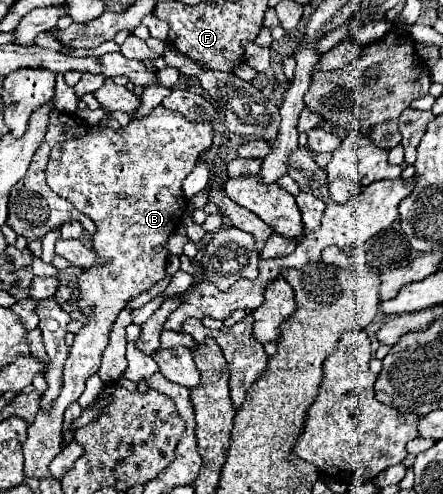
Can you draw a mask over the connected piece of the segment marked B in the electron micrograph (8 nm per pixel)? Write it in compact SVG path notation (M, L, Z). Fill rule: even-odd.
M156 106L148 116L140 120L132 120L126 128L120 132L114 132L110 128L100 130L98 126L92 126L86 136L60 142L52 148L48 168L46 168L46 182L48 186L68 202L72 202L82 214L94 220L96 234L92 236L92 248L100 254L102 262L96 264L90 270L84 270L78 276L78 290L80 290L80 310L90 316L88 324L76 332L74 346L70 348L70 354L66 358L64 366L64 382L60 396L52 402L48 410L40 410L36 414L34 424L28 426L28 438L22 446L24 450L24 472L26 476L36 478L48 478L48 464L54 456L62 450L62 416L64 410L80 398L84 392L86 380L98 372L100 358L104 348L108 346L108 334L110 328L120 314L120 310L126 306L130 298L136 294L150 290L156 282L164 278L164 268L168 262L168 250L166 240L168 236L180 226L180 220L186 212L186 198L182 194L182 182L184 178L194 170L196 160L202 150L206 150L212 144L214 130L210 124L194 124L182 118L180 114L174 114L166 110L164 106Z

